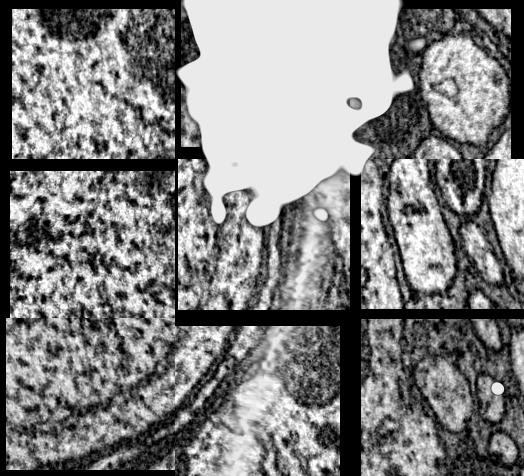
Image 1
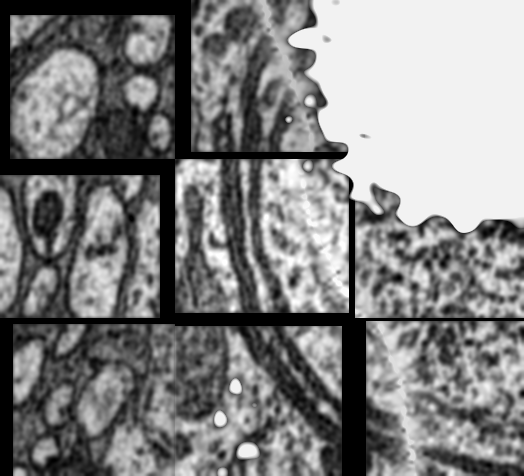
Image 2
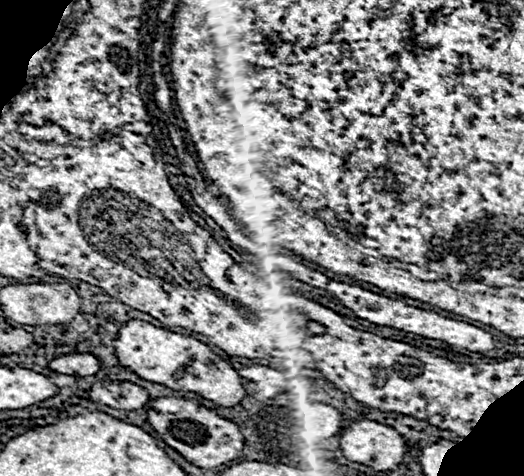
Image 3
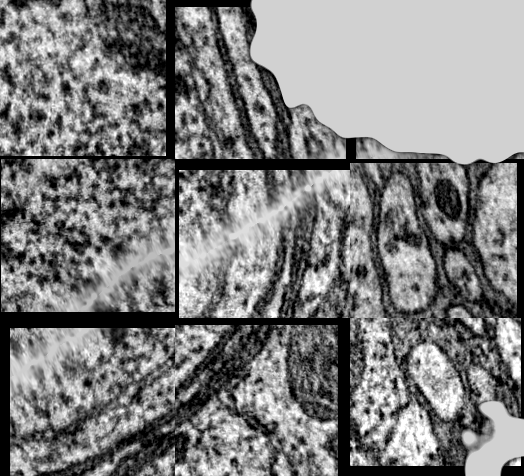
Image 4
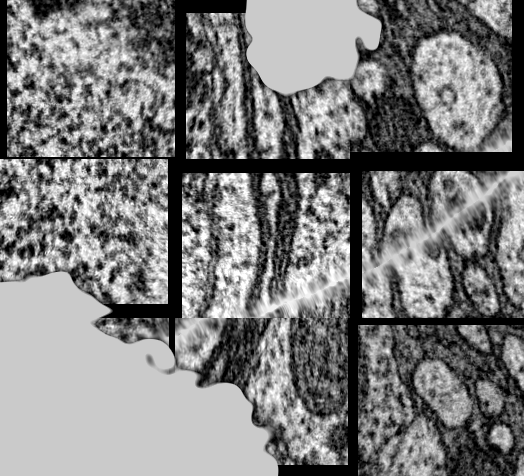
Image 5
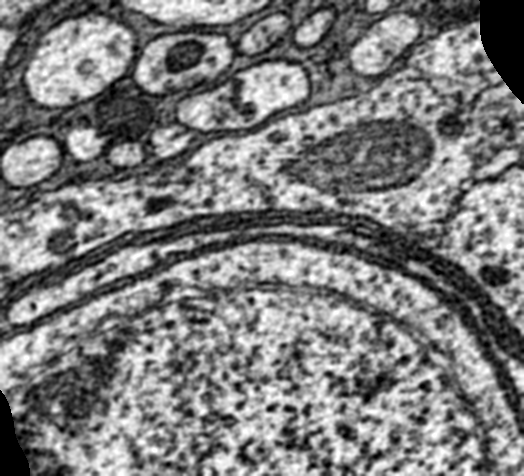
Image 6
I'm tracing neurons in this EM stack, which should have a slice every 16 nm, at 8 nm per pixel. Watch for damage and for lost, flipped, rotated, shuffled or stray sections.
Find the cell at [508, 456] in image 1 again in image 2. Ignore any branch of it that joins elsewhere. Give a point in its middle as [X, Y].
[45, 449]

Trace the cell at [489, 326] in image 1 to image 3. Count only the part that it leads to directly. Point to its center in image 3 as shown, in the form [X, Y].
[78, 366]

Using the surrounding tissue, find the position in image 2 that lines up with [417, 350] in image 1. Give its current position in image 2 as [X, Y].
[133, 359]

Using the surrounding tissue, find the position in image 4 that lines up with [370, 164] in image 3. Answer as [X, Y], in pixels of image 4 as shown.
[142, 179]

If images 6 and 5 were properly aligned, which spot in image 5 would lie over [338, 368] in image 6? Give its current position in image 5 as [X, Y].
[104, 276]

